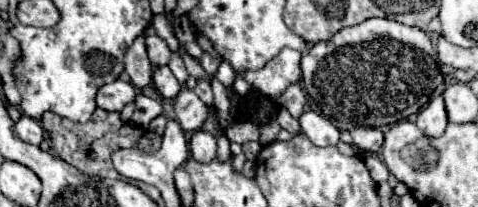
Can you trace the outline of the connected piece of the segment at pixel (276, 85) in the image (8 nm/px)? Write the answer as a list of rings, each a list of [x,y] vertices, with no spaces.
[[[285,47],[277,57],[273,57],[267,63],[267,69],[245,71],[245,79],[249,85],[255,87],[257,93],[267,97],[279,97],[289,85],[301,79],[299,61],[301,61],[301,53]]]

